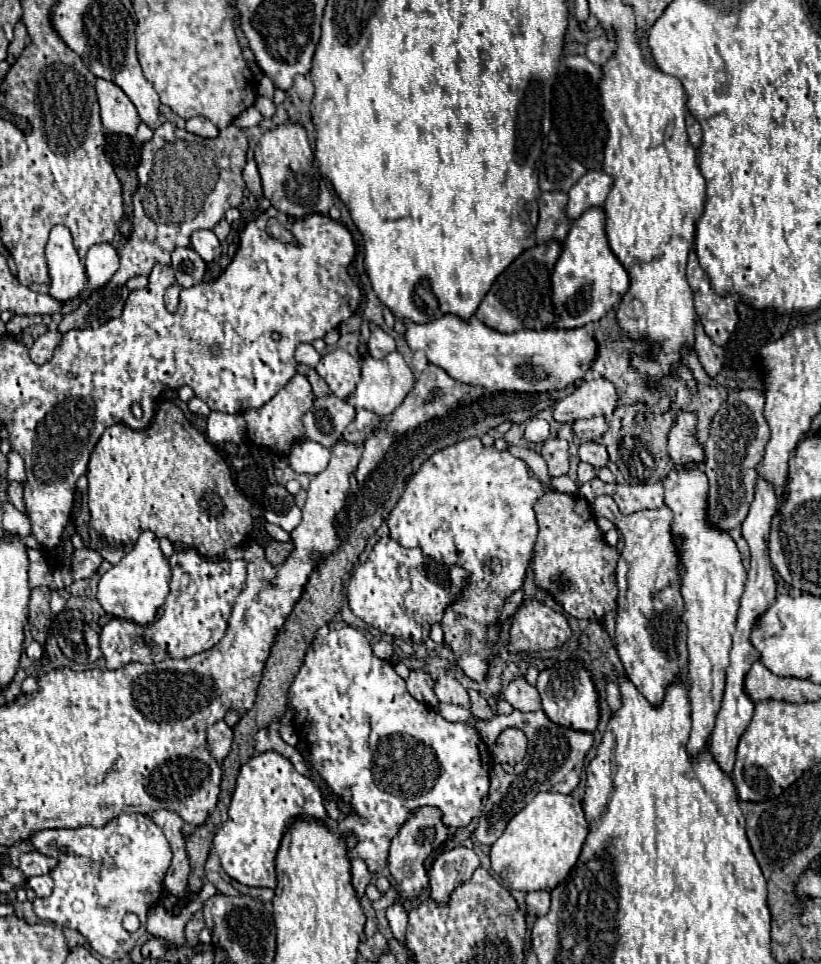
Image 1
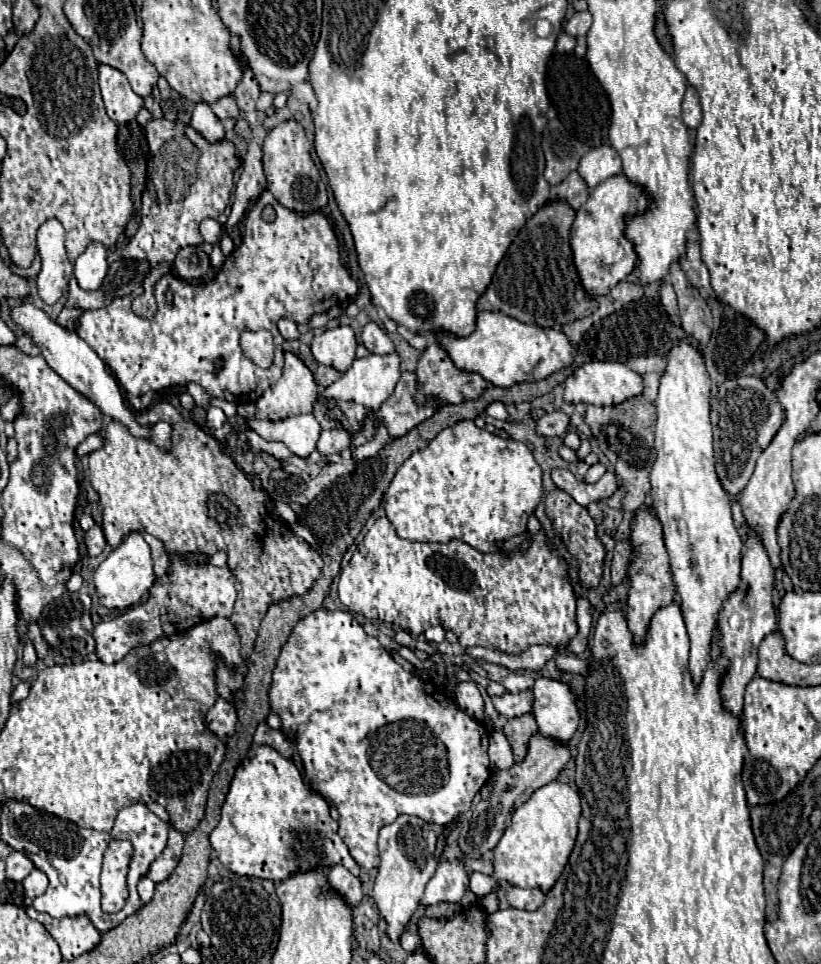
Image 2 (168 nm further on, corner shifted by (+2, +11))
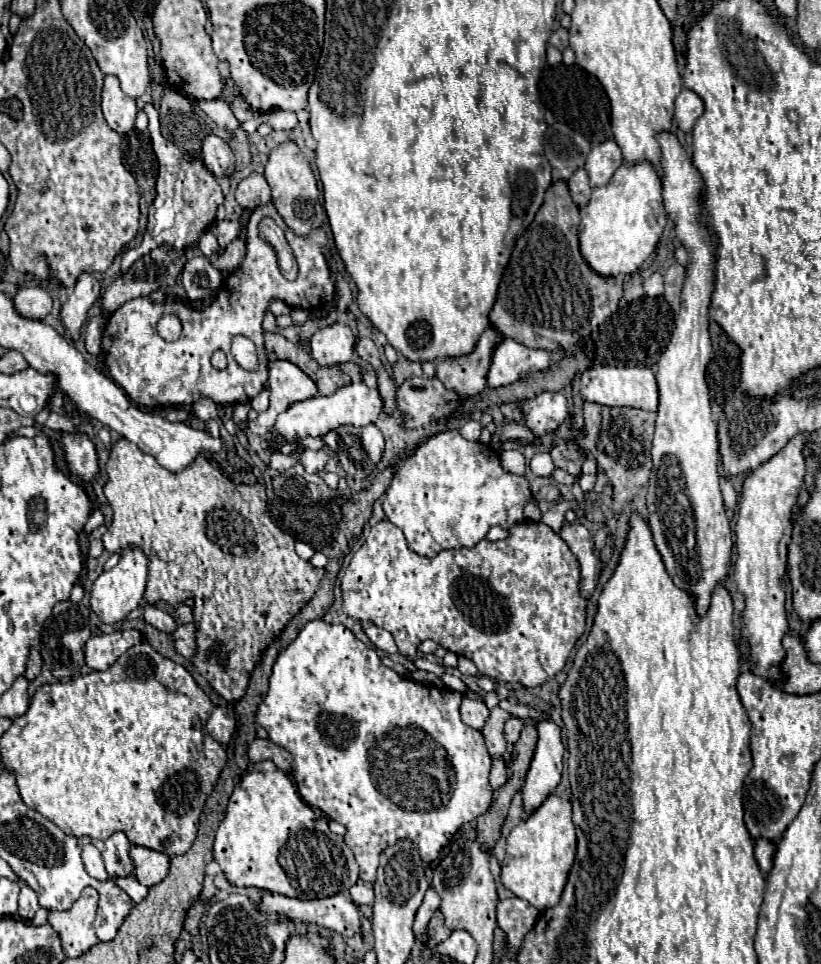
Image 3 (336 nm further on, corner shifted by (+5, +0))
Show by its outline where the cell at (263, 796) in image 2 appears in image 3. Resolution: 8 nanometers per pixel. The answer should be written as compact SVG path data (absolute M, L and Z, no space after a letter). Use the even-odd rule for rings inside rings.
M272 761L250 763L242 781L234 787L226 815L214 837L214 859L222 867L228 883L236 887L256 887L298 899L328 897L332 893L348 891L358 881L358 865L344 839L328 829L328 819L318 817L316 811L304 803L296 785L286 773L276 769Z

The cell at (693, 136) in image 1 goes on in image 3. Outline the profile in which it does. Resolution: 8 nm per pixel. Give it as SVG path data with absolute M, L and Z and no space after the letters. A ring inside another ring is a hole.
M682 89L682 93L676 97L676 125L678 129L682 129L684 133L690 133L694 129L696 119L704 113L704 103L702 99L690 91L690 89Z

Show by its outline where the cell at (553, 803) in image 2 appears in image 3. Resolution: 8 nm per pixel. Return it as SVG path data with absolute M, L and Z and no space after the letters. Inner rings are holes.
M548 795L546 801L508 835L506 857L502 863L502 883L516 897L528 901L536 909L556 905L568 879L568 871L576 855L576 827L572 823L570 801Z

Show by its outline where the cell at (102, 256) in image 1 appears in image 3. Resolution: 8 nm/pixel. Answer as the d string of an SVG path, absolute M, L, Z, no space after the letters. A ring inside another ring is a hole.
M82 271L76 285L74 293L68 297L68 301L62 305L62 323L72 339L78 339L82 325L86 323L86 313L88 309L96 303L100 297L100 281L90 273Z

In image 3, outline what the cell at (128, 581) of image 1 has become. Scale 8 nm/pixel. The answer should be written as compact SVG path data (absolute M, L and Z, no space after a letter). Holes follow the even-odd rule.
M130 549L122 555L116 567L110 571L104 571L92 585L92 597L90 605L92 611L104 621L104 623L118 623L122 621L130 611L134 611L146 591L146 573L148 573L148 559L140 549Z

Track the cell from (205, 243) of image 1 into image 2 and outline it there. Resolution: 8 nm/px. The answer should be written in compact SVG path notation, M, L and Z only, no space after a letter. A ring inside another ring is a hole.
M211 218L203 220L201 222L201 236L205 238L205 242L209 242L213 246L219 244L219 240L221 240L221 224L217 220L211 220Z

